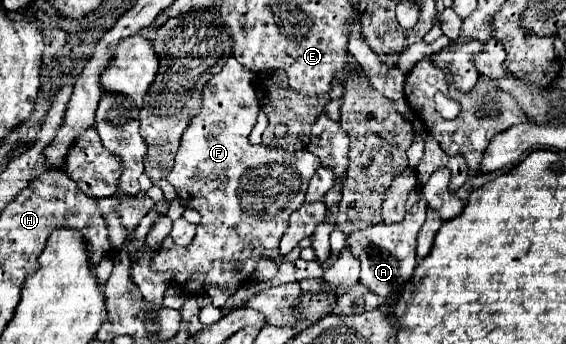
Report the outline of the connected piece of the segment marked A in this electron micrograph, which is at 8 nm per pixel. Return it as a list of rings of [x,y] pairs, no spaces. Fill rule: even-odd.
[[[414,189],[406,201],[406,217],[398,225],[372,225],[368,229],[354,231],[348,239],[346,245],[352,249],[356,259],[362,265],[360,273],[360,283],[366,285],[372,293],[396,301],[400,295],[402,285],[412,277],[414,267],[416,267],[416,237],[420,227],[426,221],[426,203],[424,195],[420,189]]]

